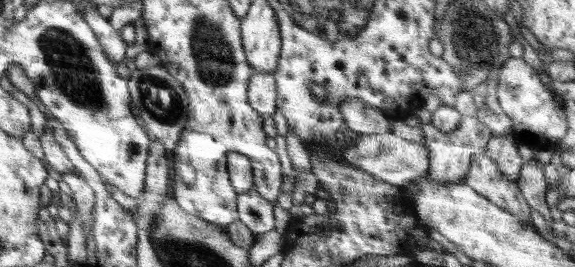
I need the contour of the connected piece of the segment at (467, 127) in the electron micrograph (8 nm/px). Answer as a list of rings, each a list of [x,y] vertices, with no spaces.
[[[462,116],[460,124],[450,132],[442,132],[436,129],[432,123],[421,123],[421,129],[425,136],[425,143],[430,151],[430,167],[427,170],[428,178],[434,180],[434,182],[440,182],[440,184],[464,181],[471,164],[471,159],[474,155],[487,151],[488,141],[492,139],[493,135],[486,124],[470,116]]]

